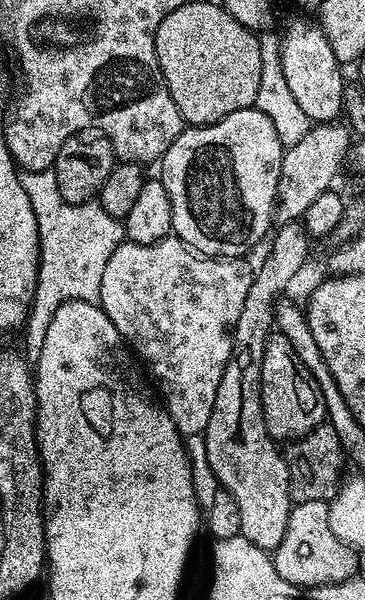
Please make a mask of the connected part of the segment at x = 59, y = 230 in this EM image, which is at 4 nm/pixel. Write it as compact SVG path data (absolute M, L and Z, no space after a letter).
M54 171L23 172L19 177L25 194L33 206L33 214L39 227L39 277L35 283L35 297L31 299L31 310L27 313L25 333L27 332L28 361L38 361L41 354L41 342L45 342L45 330L53 322L53 314L62 304L80 300L90 304L99 304L101 278L109 258L125 240L124 221L105 214L98 204L70 204L61 198L57 190L57 178Z

